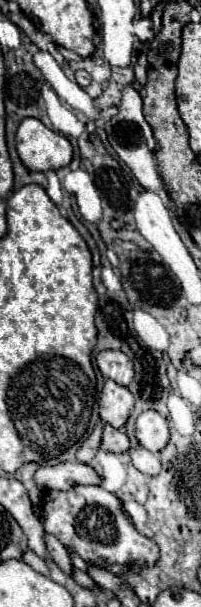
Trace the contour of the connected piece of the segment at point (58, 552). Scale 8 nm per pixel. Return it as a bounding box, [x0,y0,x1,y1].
[44,535,72,575]

